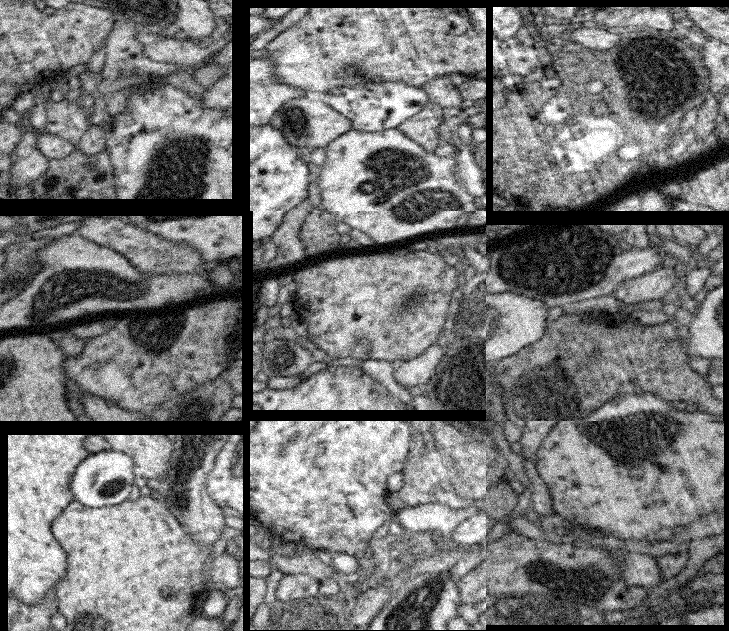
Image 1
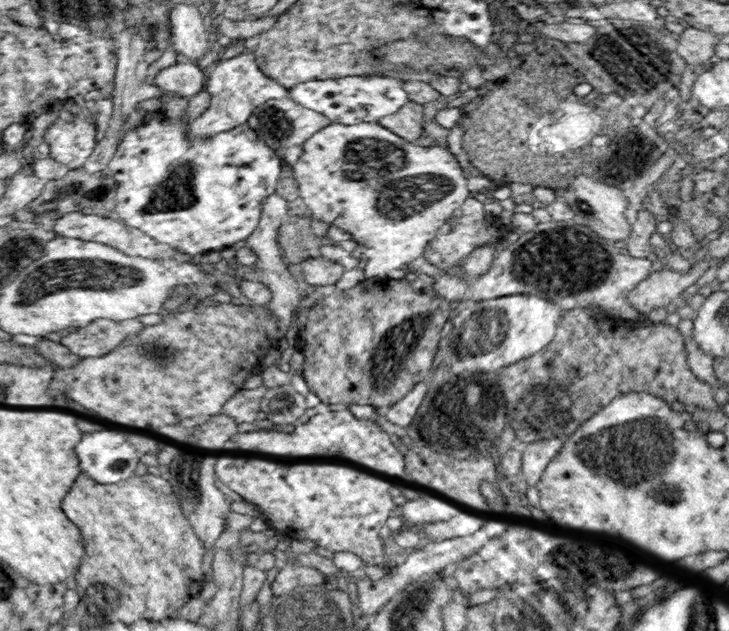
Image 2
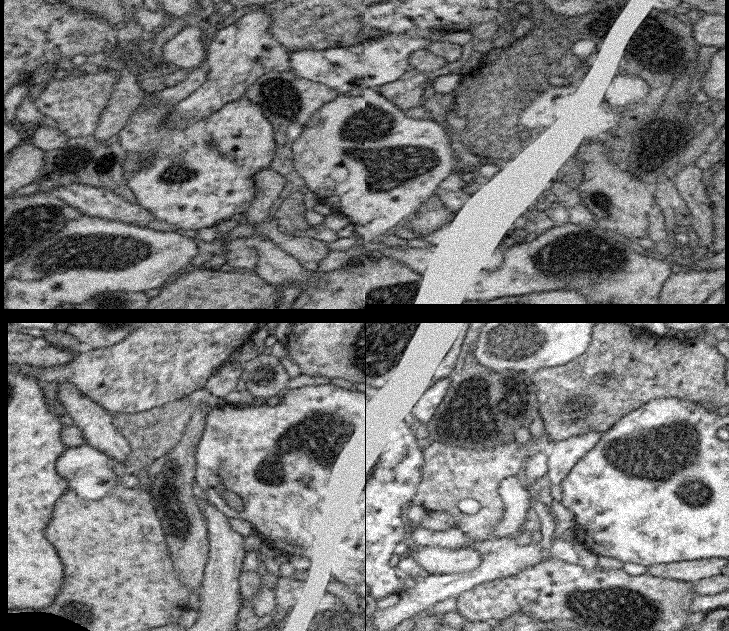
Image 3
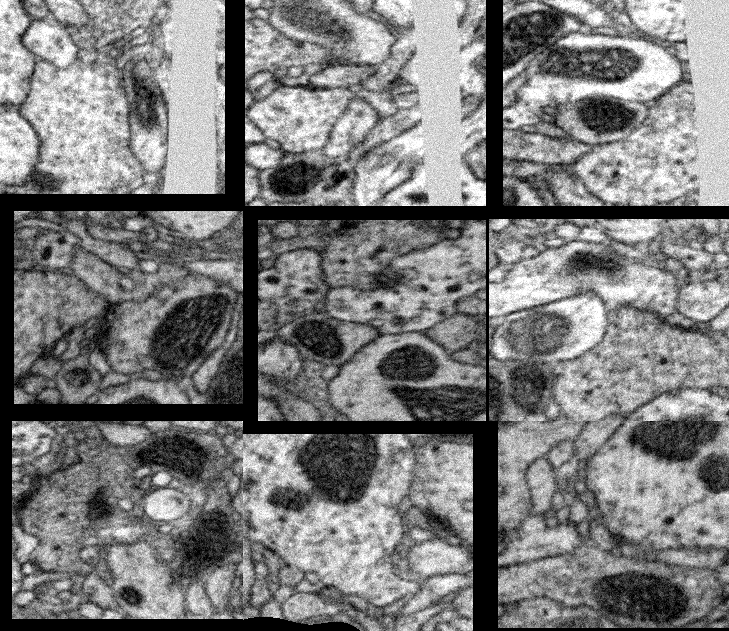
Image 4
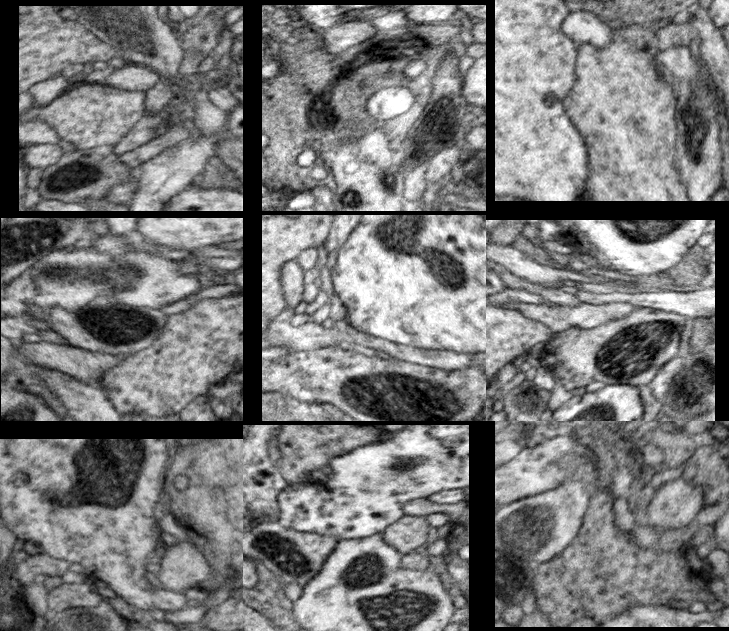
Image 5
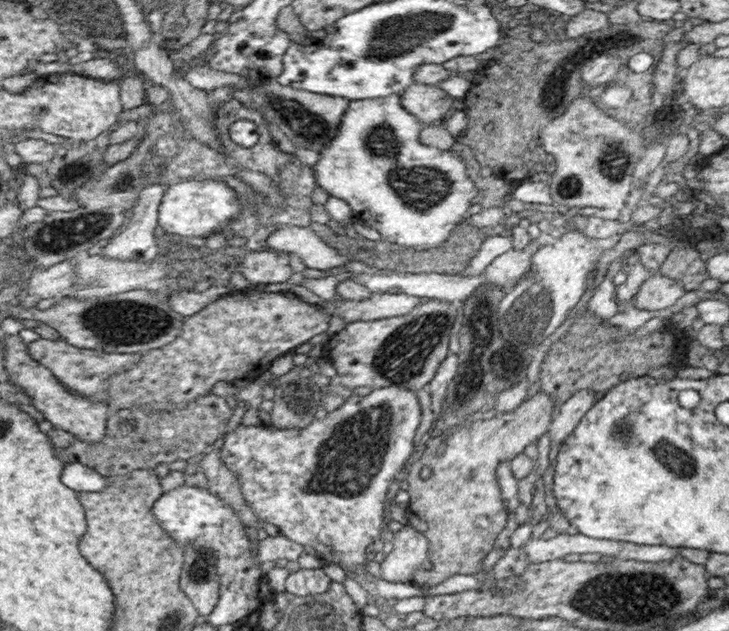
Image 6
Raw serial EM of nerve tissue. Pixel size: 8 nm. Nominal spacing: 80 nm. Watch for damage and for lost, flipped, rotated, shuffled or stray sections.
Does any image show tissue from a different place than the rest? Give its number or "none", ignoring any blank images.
none

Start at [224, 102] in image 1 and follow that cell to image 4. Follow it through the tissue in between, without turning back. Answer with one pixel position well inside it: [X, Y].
[292, 289]

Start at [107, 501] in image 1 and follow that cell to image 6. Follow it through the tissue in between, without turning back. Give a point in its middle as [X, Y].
[80, 478]

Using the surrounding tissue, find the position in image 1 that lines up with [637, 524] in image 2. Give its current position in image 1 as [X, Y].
[638, 493]

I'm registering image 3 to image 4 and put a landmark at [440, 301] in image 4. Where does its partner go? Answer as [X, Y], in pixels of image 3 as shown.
[393, 56]

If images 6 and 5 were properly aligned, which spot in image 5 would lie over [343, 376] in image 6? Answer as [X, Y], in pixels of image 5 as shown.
[569, 378]

